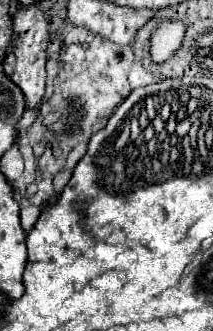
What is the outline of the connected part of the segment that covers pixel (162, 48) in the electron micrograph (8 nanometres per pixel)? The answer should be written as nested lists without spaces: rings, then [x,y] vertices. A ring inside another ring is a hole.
[[[180,21],[162,23],[156,33],[152,33],[152,59],[164,61],[182,43],[184,25]]]

